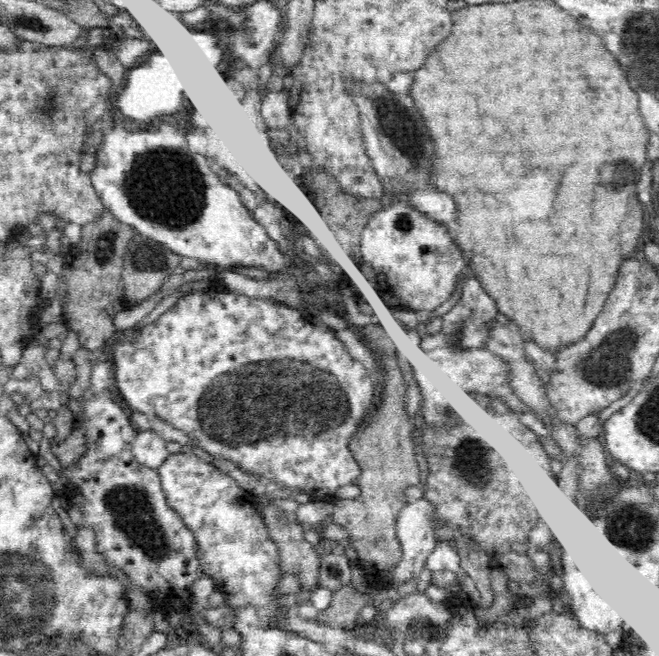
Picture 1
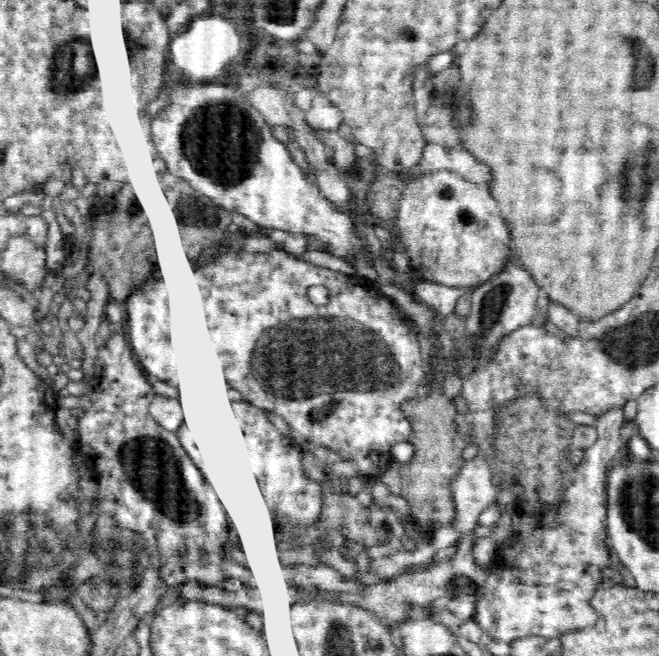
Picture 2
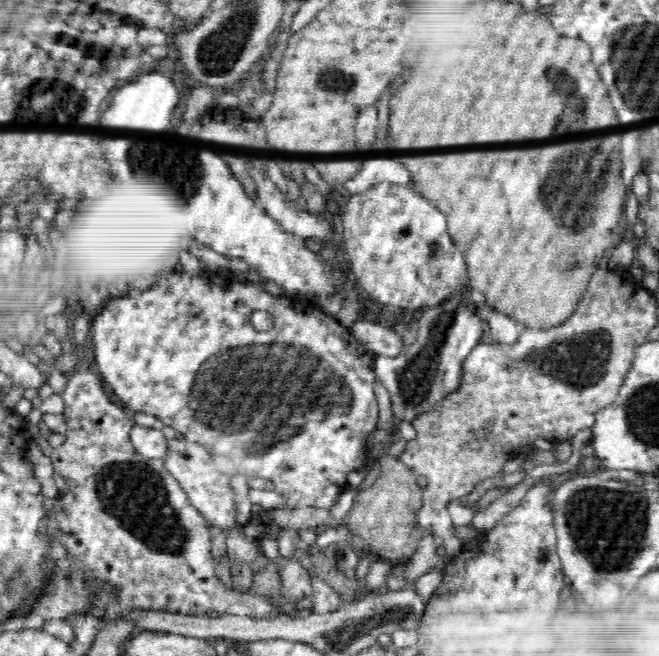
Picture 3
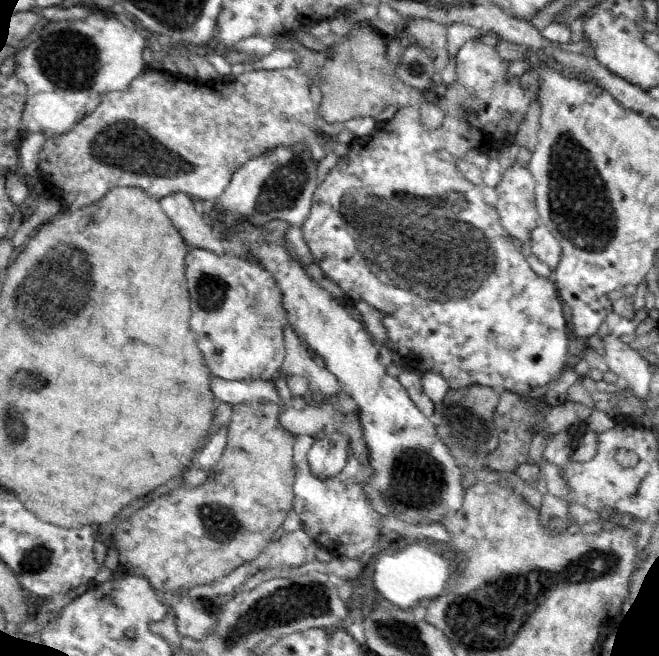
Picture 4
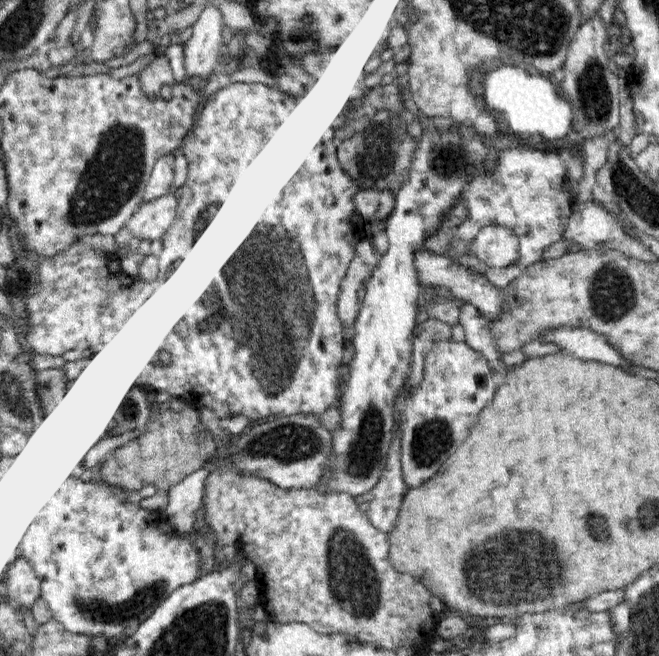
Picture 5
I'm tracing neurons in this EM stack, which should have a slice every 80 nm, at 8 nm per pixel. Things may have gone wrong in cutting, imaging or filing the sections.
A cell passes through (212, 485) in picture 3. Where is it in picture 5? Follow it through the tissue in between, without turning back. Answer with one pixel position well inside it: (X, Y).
(151, 221)

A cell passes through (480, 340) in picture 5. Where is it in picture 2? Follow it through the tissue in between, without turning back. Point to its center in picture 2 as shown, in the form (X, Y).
(436, 158)

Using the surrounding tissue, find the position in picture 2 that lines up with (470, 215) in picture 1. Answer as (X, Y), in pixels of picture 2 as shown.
(515, 190)

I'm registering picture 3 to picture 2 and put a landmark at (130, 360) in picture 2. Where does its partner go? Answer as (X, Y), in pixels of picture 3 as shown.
(106, 388)

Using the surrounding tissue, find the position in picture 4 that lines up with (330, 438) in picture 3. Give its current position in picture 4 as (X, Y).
(381, 176)

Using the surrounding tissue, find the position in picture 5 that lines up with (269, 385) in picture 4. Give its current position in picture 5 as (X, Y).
(467, 339)

